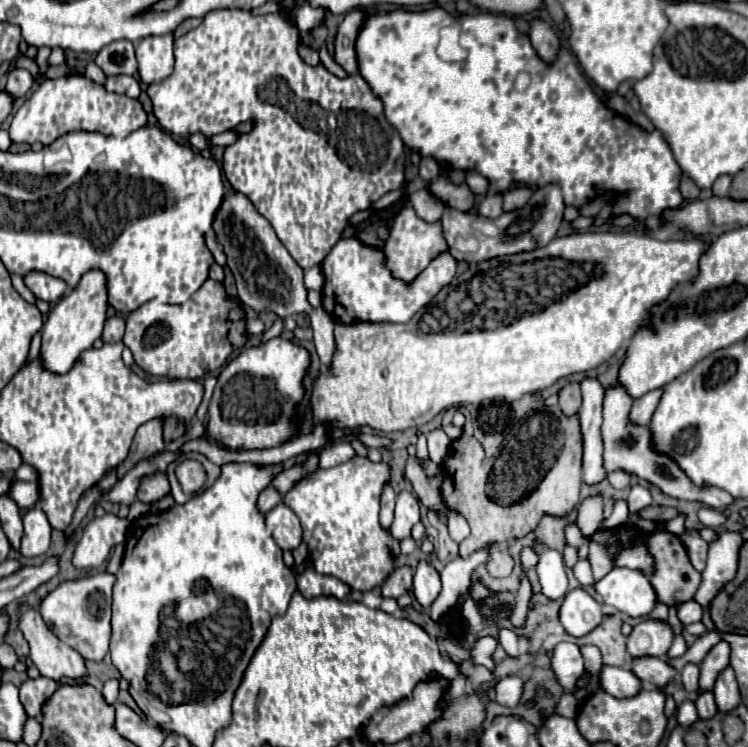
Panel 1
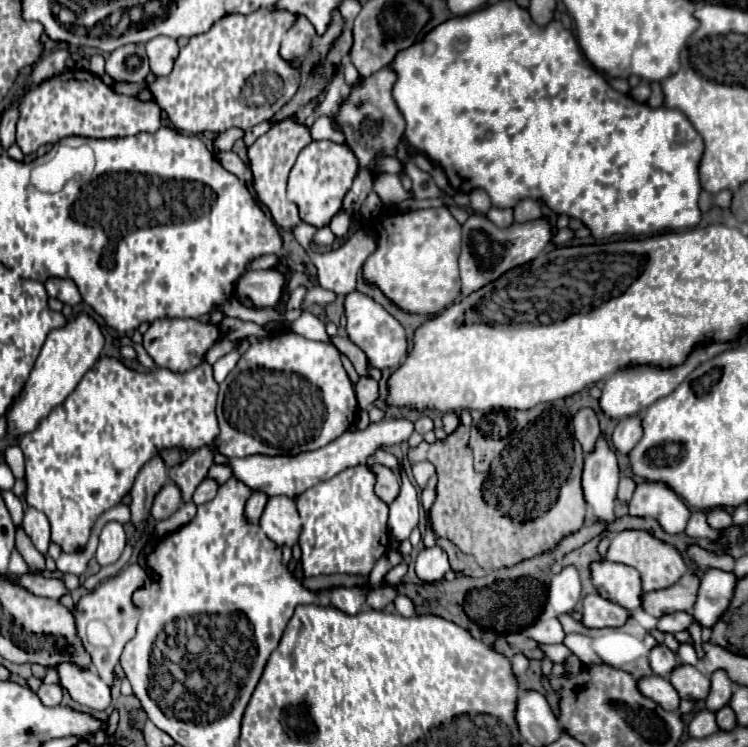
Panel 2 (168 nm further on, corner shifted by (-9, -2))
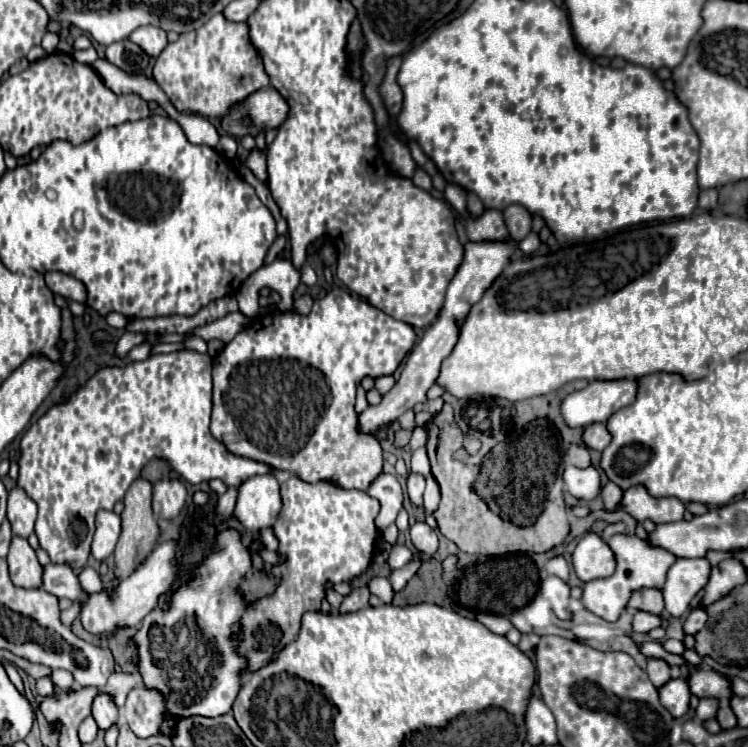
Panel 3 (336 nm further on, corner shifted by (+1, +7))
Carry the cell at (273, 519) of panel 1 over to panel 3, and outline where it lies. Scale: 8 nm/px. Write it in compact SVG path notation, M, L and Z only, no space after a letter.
M254 475L238 487L234 517L246 531L270 527L280 513L280 487L274 475Z

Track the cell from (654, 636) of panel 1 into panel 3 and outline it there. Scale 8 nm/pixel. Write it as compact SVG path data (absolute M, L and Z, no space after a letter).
M648 659L648 669L646 669L650 681L654 683L656 689L660 689L662 685L666 685L670 681L670 667L664 661L658 659Z

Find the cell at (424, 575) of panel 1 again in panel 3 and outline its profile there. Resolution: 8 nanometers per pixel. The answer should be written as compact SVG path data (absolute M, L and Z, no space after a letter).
M416 521L412 525L412 529L410 529L410 535L412 535L414 547L422 555L432 557L436 553L436 549L438 549L438 537L436 537L436 531L430 525L426 525L424 521Z

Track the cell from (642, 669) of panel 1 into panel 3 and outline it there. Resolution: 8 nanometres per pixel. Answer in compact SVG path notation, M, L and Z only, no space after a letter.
M698 669L688 679L690 691L698 697L714 697L714 699L732 699L732 683L726 675L714 671L714 669Z

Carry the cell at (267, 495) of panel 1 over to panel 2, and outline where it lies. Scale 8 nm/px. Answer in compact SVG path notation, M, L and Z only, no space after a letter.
M254 492L250 496L250 500L246 502L246 516L254 522L258 522L258 518L262 516L264 508L266 508L266 502L268 502L268 496L264 492Z

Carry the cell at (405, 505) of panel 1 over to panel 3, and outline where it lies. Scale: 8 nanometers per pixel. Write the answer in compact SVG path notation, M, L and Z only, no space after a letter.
M382 473L372 481L372 485L368 487L366 493L380 501L380 513L376 517L376 527L380 531L384 531L390 523L396 521L396 515L402 509L402 499L404 499L402 487L400 487L396 475Z

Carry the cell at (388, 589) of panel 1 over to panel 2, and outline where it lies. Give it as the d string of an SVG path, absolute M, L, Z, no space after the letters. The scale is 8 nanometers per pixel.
M384 584L384 586L380 586L380 588L376 588L376 590L370 592L370 596L366 598L366 604L368 604L370 608L374 608L374 610L384 610L390 602L394 602L396 596L398 596L396 586Z

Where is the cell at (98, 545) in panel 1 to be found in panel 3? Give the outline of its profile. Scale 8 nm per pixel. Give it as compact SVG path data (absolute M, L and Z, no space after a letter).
M100 511L96 515L96 535L92 541L92 555L96 559L106 559L112 555L116 541L120 537L120 515L114 511Z

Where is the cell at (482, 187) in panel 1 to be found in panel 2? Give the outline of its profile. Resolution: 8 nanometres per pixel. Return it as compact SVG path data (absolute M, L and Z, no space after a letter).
M472 190L472 192L470 192L470 206L472 206L474 212L486 214L486 212L490 210L492 202L490 202L490 196L486 196L484 190Z

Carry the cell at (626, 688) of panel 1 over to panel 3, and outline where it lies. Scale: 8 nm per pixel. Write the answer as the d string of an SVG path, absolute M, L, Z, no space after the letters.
M680 677L680 679L670 679L664 687L660 687L660 703L664 703L664 707L678 719L682 717L688 707L690 707L690 687L688 683Z

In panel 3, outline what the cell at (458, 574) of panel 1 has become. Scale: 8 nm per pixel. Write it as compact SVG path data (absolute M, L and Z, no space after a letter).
M421 559L413 560L402 569L391 572L390 582L395 593L401 591L406 586L406 583L416 574L421 564Z

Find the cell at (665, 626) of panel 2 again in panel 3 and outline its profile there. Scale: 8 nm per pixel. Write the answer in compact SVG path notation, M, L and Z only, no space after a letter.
M638 611L634 615L634 621L632 621L632 629L636 633L642 633L642 635L648 633L650 629L654 629L654 627L660 627L660 625L662 625L662 619L658 615L648 615L644 611Z

